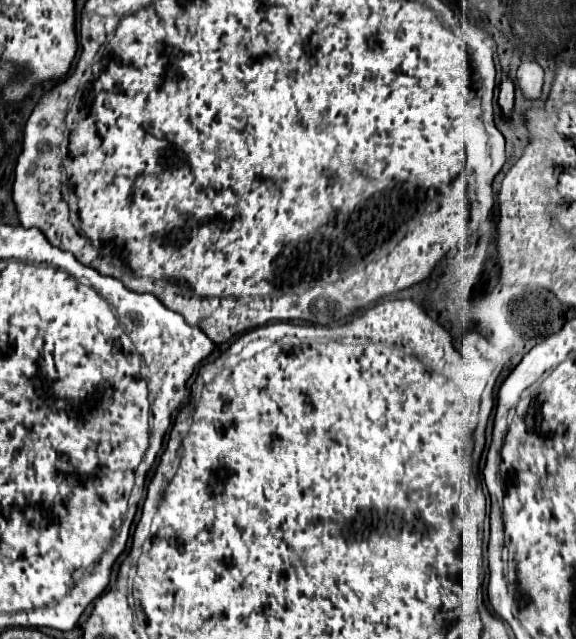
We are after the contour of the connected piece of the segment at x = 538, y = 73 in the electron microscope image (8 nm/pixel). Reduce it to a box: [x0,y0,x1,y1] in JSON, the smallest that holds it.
[518,61,544,99]

